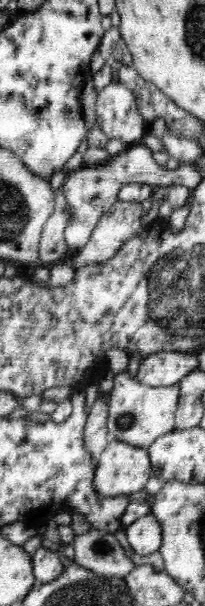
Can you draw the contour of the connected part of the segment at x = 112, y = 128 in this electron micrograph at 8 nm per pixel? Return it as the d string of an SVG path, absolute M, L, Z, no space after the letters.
M112 81L99 92L95 116L97 126L109 140L121 140L128 147L141 142L149 129L138 111L132 90L118 81Z

